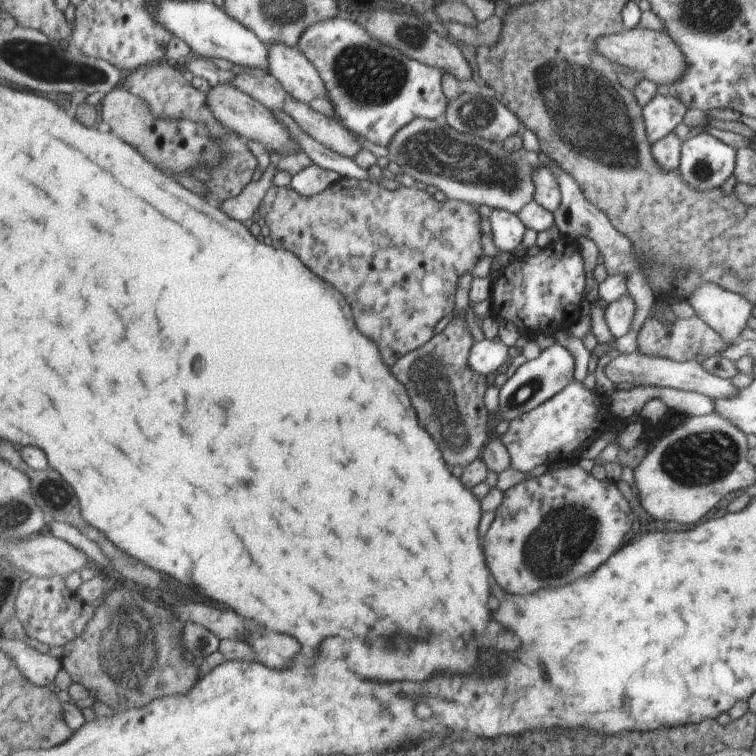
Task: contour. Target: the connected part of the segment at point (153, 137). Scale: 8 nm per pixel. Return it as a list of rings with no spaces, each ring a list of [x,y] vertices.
[[[117,86],[116,89],[108,92],[100,104],[101,122],[108,124],[108,132],[131,144],[151,164],[160,167],[170,177],[176,178],[180,174],[190,175],[192,169],[206,168],[210,171],[213,168],[221,168],[223,164],[229,162],[227,152],[223,156],[219,136],[213,138],[211,130],[205,124],[175,116],[159,119],[152,114],[152,108],[147,101],[125,90],[123,86]]]

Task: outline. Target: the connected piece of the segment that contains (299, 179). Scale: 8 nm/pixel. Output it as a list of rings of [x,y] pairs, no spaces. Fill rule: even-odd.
[[[312,163],[293,174],[289,186],[300,195],[308,197],[319,194],[325,190],[333,181],[336,181],[338,174],[333,170],[323,169]]]

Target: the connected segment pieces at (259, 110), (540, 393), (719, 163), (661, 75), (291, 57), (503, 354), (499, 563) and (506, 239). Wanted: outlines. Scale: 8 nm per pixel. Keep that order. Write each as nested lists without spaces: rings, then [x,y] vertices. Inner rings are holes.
[[[219,84],[212,86],[207,92],[207,106],[228,129],[235,131],[245,140],[254,140],[260,142],[265,148],[275,151],[280,157],[287,156],[297,152],[299,146],[297,142],[291,140],[291,134],[287,132],[287,128],[277,120],[277,116],[269,110],[268,106],[261,104],[249,94],[245,94],[243,90],[233,86],[233,84]]]
[[[558,343],[548,347],[542,347],[540,354],[533,360],[521,364],[512,376],[498,388],[497,414],[489,412],[489,428],[495,428],[500,421],[511,422],[520,413],[534,409],[551,396],[555,396],[566,384],[569,384],[573,374],[573,356]]]
[[[710,134],[689,136],[680,146],[679,176],[695,192],[720,188],[735,166],[736,150]]]
[[[638,26],[607,36],[599,36],[595,40],[595,49],[593,53],[599,54],[613,63],[621,64],[621,67],[625,66],[632,71],[639,72],[643,79],[653,82],[655,86],[664,84],[671,88],[673,82],[681,80],[685,66],[687,66],[684,54],[667,33]]]
[[[268,44],[271,48],[267,73],[277,78],[279,86],[293,96],[293,100],[309,104],[315,98],[327,98],[321,77],[316,68],[297,47],[285,44]]]
[[[482,339],[469,348],[467,366],[471,372],[481,376],[495,373],[495,370],[507,360],[508,349],[501,341]]]
[[[566,465],[555,470],[542,470],[503,491],[495,518],[485,532],[485,548],[489,548],[489,568],[497,576],[497,584],[509,594],[531,594],[541,588],[565,586],[581,576],[591,574],[601,566],[625,540],[635,516],[629,504],[609,479],[595,479],[590,472],[577,466]]]
[[[491,210],[488,220],[491,239],[500,251],[511,253],[520,247],[525,226],[515,214],[507,210]]]

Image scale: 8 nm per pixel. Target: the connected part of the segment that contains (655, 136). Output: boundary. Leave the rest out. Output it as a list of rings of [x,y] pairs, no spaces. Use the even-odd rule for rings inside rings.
[[[672,92],[666,96],[655,93],[642,108],[645,136],[650,147],[682,122],[686,109]]]

